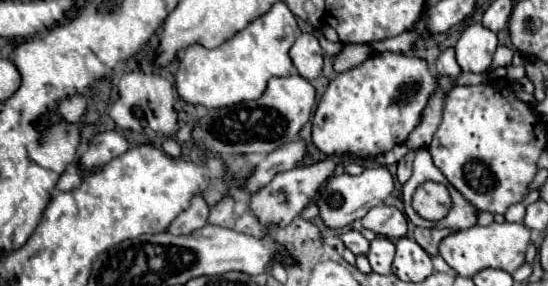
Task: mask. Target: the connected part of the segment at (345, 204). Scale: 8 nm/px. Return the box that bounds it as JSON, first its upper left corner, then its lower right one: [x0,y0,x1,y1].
[318,167,394,229]

